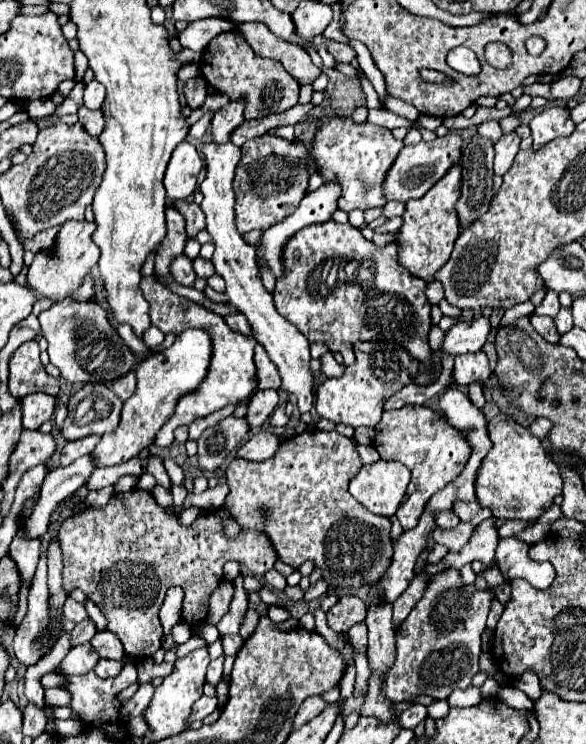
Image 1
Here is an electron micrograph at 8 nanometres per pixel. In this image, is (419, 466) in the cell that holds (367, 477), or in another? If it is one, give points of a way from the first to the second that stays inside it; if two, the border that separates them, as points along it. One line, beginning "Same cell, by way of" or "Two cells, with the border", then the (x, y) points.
Two cells, with the border (381, 459), (401, 462), (411, 472), (411, 480), (406, 495), (395, 515)

